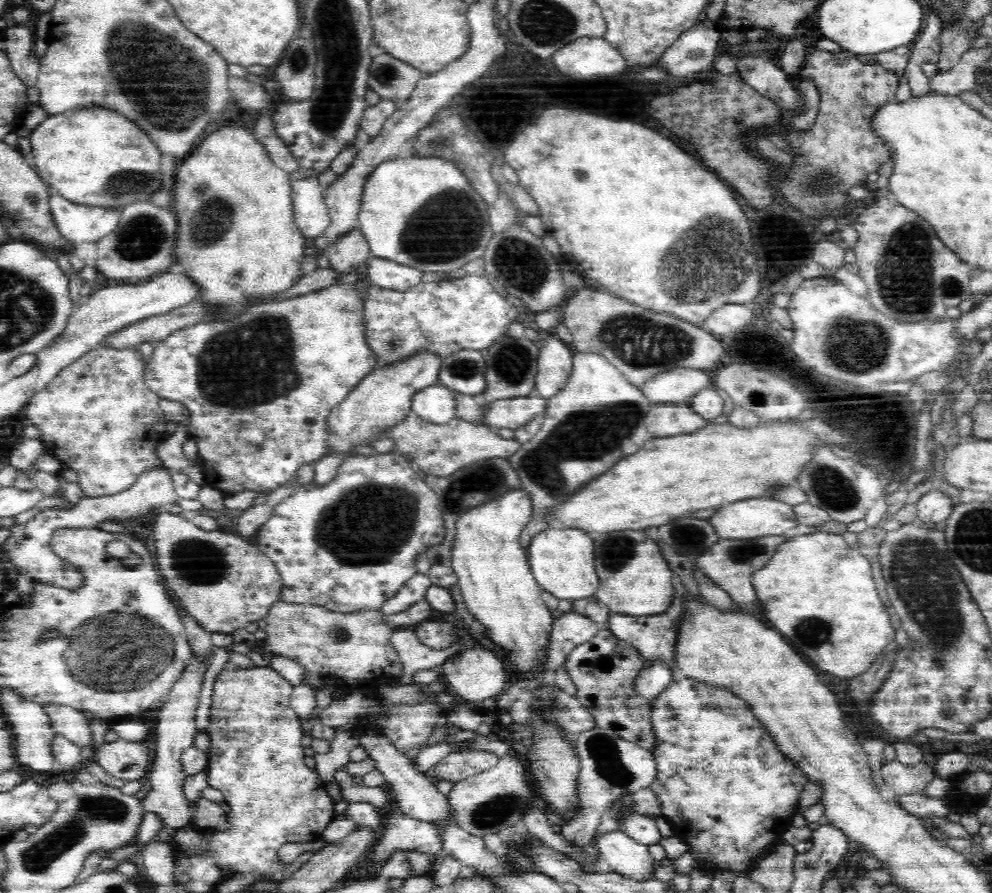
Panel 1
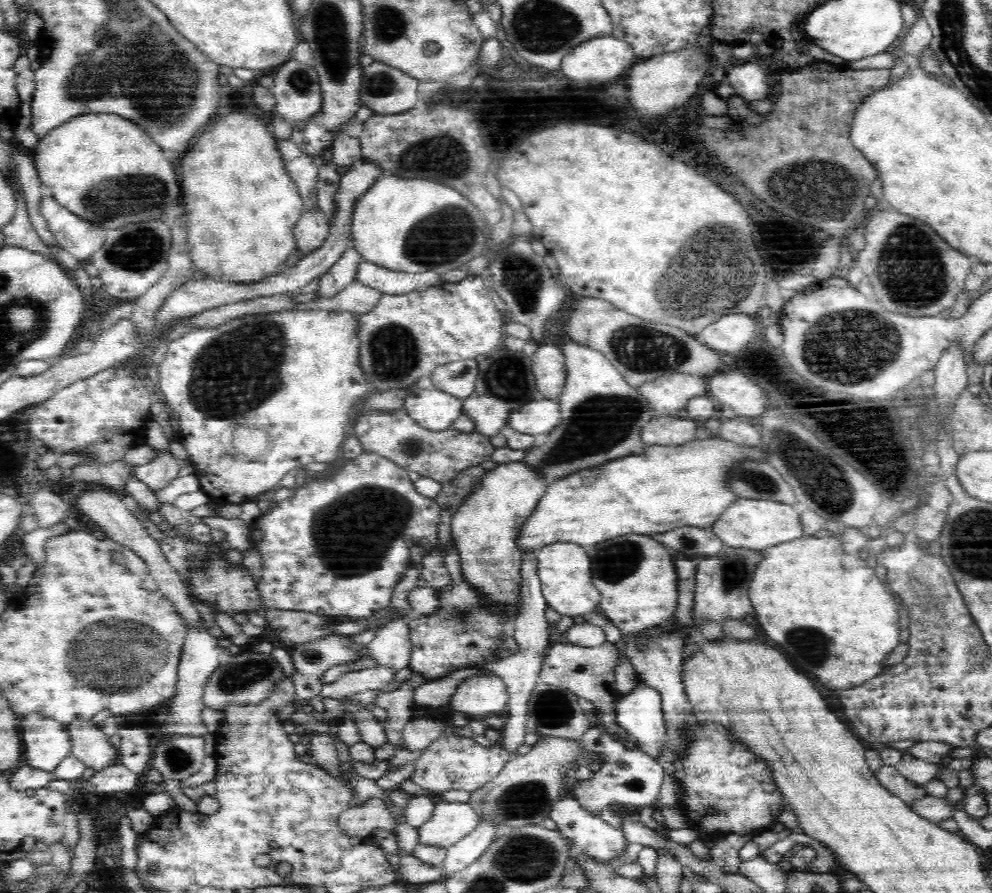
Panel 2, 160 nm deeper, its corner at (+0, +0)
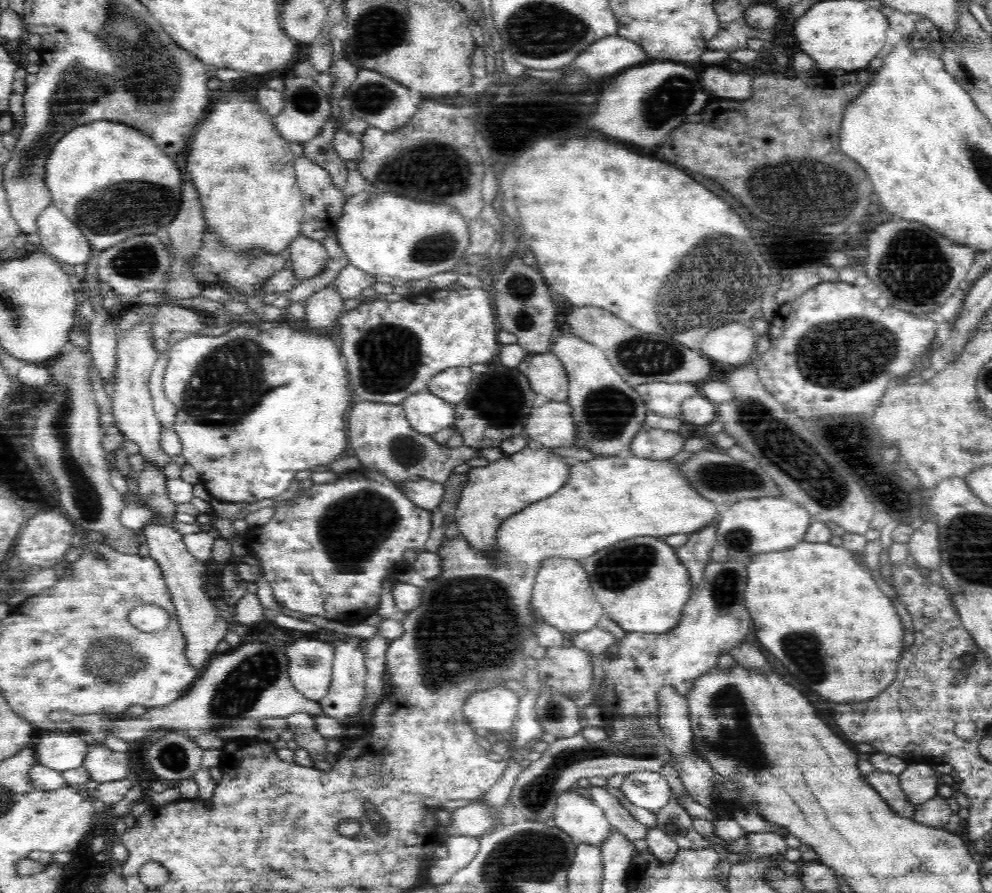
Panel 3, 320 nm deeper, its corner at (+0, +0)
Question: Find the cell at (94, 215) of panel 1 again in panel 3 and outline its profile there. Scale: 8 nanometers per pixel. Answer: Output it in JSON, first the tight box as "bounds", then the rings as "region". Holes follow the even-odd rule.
{"bounds":[38,205,92,264],"region":[[[48,205],[38,216],[38,248],[57,262],[82,264],[92,258],[92,244],[81,230],[56,206]]]}

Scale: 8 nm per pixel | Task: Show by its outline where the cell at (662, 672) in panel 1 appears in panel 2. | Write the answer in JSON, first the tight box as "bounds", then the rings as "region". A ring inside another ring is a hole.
{"bounds":[615,680,667,760],"region":[[[639,680],[639,684],[627,695],[621,696],[615,702],[615,719],[616,724],[633,740],[637,742],[636,746],[648,756],[660,760],[660,754],[664,750],[664,740],[667,732],[663,717],[661,696],[657,690],[654,690]]]}

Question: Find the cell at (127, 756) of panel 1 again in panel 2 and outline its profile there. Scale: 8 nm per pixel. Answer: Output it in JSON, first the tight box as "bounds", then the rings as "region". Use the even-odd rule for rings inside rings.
{"bounds":[88,761,141,796],"region":[[[114,761],[108,768],[95,772],[94,776],[89,779],[88,786],[92,786],[92,790],[99,796],[113,795],[114,792],[132,794],[137,787],[141,786],[138,780],[139,777],[121,762]]]}

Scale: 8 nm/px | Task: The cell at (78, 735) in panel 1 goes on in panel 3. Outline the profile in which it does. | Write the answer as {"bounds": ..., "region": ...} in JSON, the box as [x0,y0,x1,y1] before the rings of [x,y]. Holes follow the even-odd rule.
{"bounds":[83,741,130,782],"region":[[[89,741],[88,754],[83,767],[96,782],[124,780],[130,778],[130,760],[128,753],[115,752],[100,741]]]}

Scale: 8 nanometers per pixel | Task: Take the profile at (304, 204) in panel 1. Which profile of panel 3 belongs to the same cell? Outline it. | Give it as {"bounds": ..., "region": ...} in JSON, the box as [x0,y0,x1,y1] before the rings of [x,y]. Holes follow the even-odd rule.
{"bounds":[290,235,328,284],"region":[[[302,235],[294,238],[290,243],[291,269],[294,276],[297,276],[297,284],[314,278],[316,274],[326,266],[328,260],[327,249],[324,248],[322,241],[315,240],[314,237]]]}

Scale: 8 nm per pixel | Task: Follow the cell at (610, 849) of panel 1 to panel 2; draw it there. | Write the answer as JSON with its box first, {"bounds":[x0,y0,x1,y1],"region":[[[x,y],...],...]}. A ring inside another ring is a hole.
{"bounds":[549,794,628,861],"region":[[[565,794],[560,800],[554,802],[549,810],[549,818],[556,823],[557,830],[570,840],[573,857],[580,852],[585,852],[588,856],[600,861],[622,860],[622,852],[626,850],[628,844],[622,830],[610,826],[601,820],[600,816],[588,813],[574,796]]]}

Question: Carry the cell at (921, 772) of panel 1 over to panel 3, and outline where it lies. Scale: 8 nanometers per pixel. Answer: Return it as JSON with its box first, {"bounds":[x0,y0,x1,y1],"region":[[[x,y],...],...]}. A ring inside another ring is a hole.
{"bounds":[867,769,916,818],"region":[[[878,769],[867,776],[867,783],[883,797],[896,813],[906,818],[913,818],[916,808],[907,799],[898,775],[881,772]]]}

